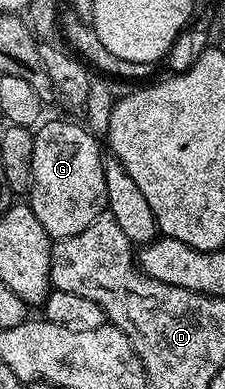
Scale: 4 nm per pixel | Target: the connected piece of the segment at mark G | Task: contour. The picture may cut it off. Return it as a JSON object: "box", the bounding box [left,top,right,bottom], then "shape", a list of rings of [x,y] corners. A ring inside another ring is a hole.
{"box":[31,121,106,239],"shape":[[[42,121],[36,127],[33,143],[33,184],[31,205],[39,224],[50,239],[66,238],[83,232],[106,209],[103,146],[89,130],[77,122]],[[33,198],[33,199],[32,199]]]}

